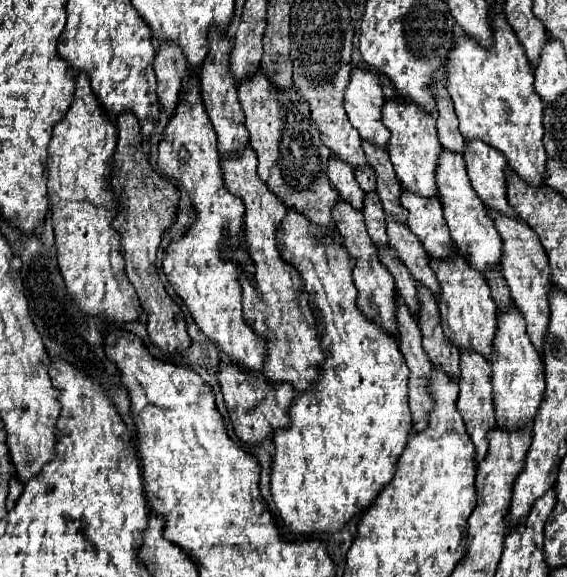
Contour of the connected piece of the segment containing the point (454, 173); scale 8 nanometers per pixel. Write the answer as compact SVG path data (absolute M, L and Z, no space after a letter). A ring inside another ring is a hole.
M441 149L441 155L439 155L439 161L437 161L435 181L437 181L439 199L443 203L443 213L445 213L453 243L457 245L457 249L461 253L467 255L467 261L477 271L485 273L485 271L493 269L501 259L503 241L501 241L495 225L493 225L491 217L487 215L487 207L481 203L481 199L477 197L477 193L473 191L473 187L467 179L463 155L455 155L453 151L443 151Z

